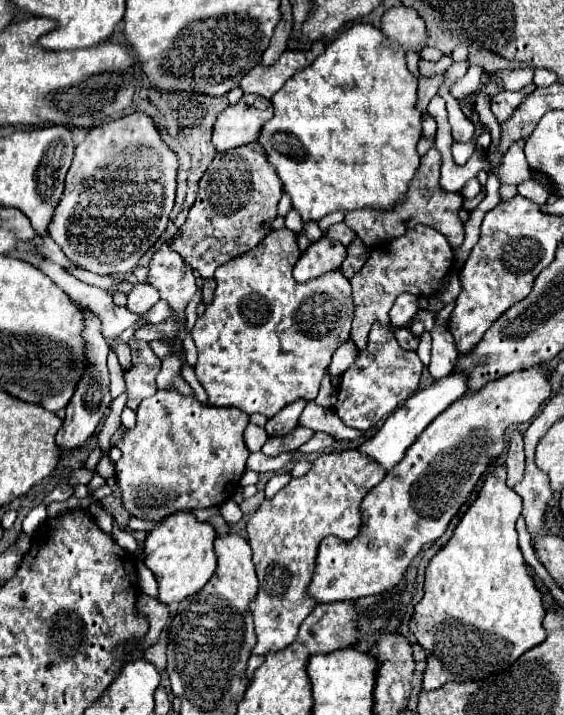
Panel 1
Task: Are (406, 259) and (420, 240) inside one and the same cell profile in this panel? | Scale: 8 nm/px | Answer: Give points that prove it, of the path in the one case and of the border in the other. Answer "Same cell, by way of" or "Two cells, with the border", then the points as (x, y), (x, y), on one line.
Same cell, by way of (413, 250)

